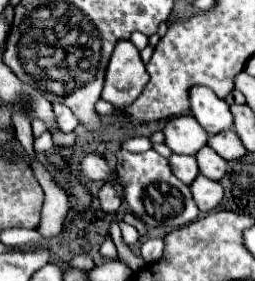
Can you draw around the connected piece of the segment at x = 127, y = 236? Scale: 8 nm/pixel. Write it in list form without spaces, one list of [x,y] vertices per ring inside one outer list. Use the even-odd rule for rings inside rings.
[[[120,221],[120,229],[122,229],[122,241],[124,241],[124,245],[134,245],[140,239],[138,231],[134,227],[130,227],[130,225],[126,225],[124,221]]]

